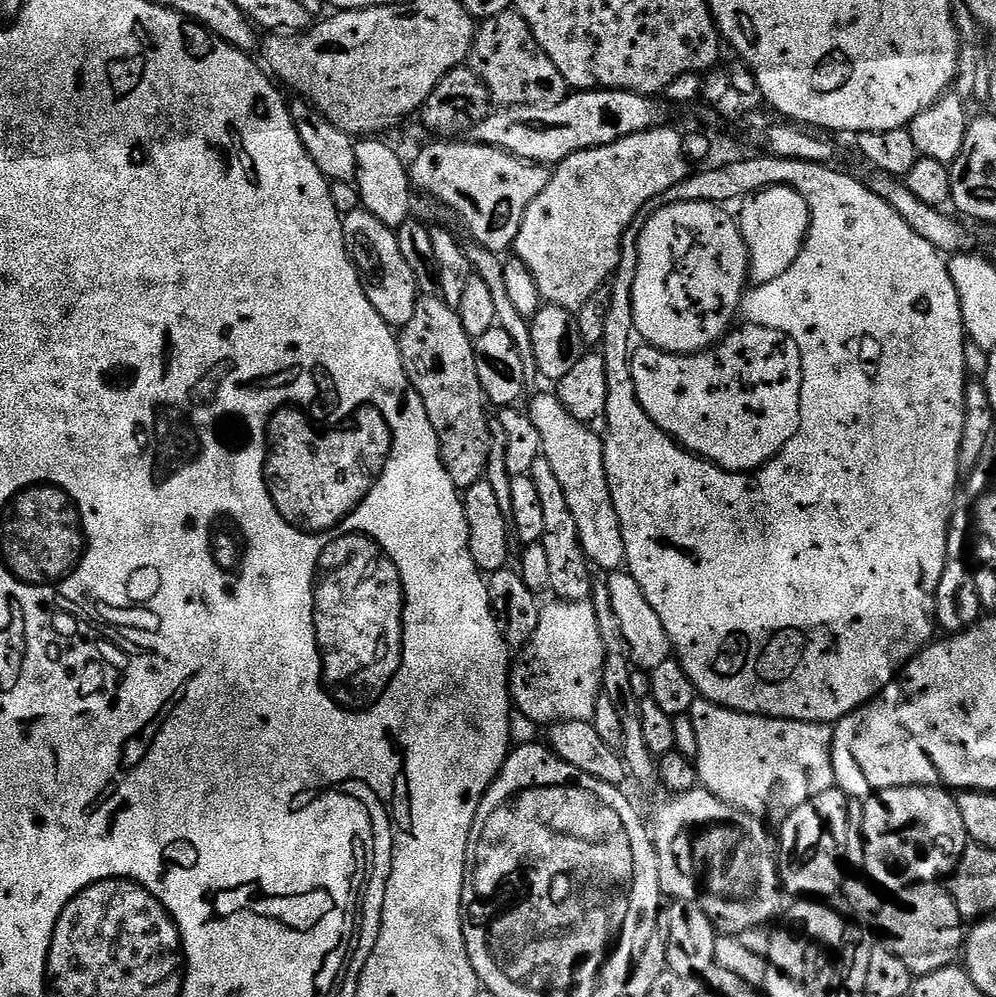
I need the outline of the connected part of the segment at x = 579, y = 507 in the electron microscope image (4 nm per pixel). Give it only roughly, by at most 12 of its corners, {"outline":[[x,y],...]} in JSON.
{"outline":[[548,392],[526,408],[582,550],[619,569],[604,441]]}

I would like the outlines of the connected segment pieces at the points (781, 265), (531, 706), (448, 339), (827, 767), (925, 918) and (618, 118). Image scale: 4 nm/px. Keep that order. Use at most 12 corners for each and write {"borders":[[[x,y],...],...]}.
{"borders":[[[776,185],[738,212],[749,277],[765,284],[797,265],[811,208]],[[553,599],[510,664],[510,700],[551,726],[594,718],[591,599]],[[421,295],[408,381],[458,490],[485,479],[489,409],[459,311]],[[690,715],[699,783],[783,822],[835,785],[833,725]],[[943,883],[912,884],[878,913],[913,977],[955,965],[966,924]],[[576,90],[493,111],[477,144],[555,166],[669,123],[656,96]]]}

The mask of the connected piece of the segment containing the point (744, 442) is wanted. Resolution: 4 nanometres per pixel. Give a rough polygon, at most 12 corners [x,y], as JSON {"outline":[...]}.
{"outline":[[748,325],[717,349],[633,351],[635,393],[704,436],[736,472],[775,456],[772,424],[796,424],[793,343]]}

